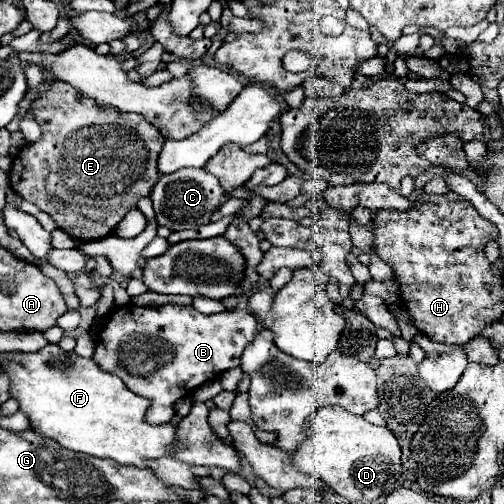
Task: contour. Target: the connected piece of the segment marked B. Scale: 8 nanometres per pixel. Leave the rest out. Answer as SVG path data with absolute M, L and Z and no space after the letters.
M118 306L98 334L94 362L116 374L128 390L152 402L146 412L150 424L170 422L176 414L176 400L188 396L208 380L240 366L244 348L256 338L258 322L248 310L224 310L220 314L200 314L192 306Z

